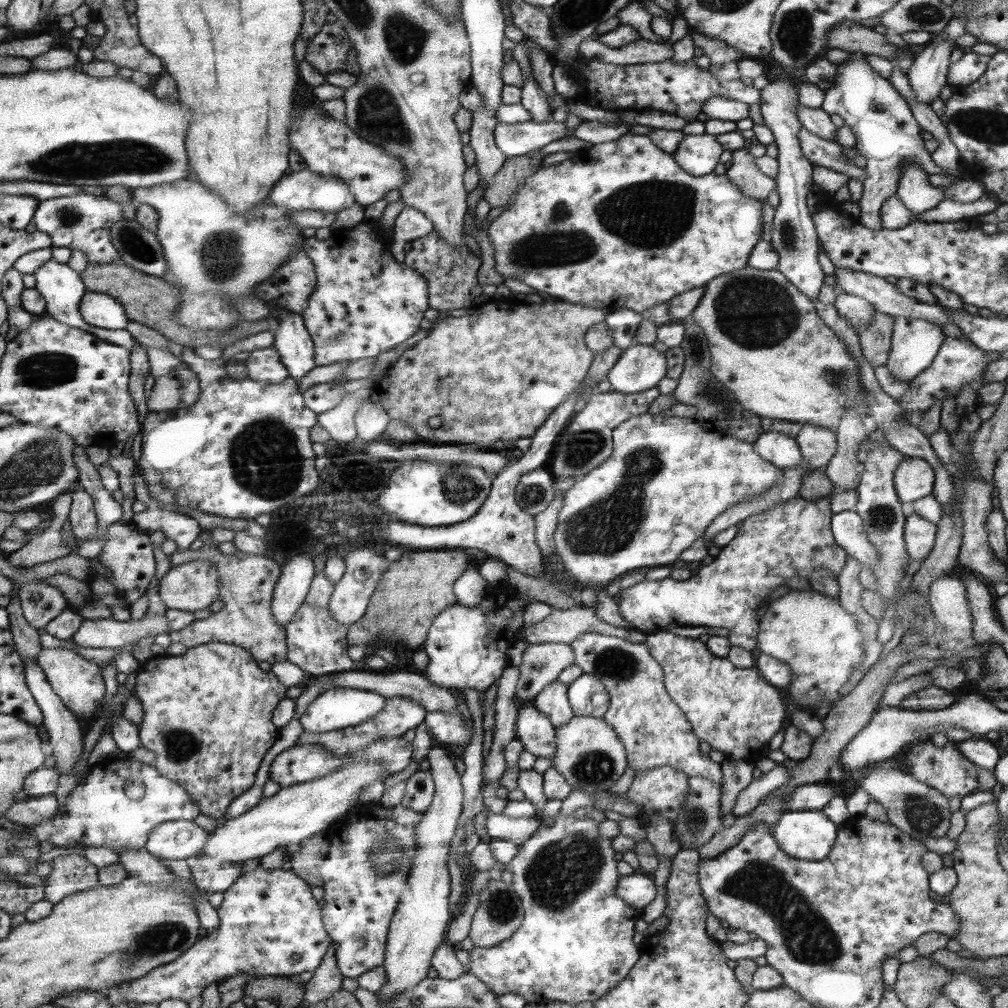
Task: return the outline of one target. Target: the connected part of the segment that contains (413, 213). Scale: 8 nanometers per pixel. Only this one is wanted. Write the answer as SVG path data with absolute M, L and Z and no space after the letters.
M403 207L393 222L392 256L399 262L403 260L403 246L433 230L432 222L416 208Z

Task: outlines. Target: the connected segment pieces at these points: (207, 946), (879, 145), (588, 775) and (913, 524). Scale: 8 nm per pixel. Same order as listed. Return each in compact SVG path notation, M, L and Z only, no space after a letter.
M258 866L241 874L222 893L223 901L216 908L216 930L206 932L172 962L152 968L141 978L104 989L102 992L112 1000L112 1005L122 1000L132 1005L158 1004L169 999L189 1003L201 995L205 987L231 976L296 977L300 972L313 972L319 966L330 945L321 922L321 908L313 900L305 880L289 867L261 869Z
M851 53L850 59L837 65L834 83L824 91L820 109L828 115L837 114L845 125L853 132L855 148L866 158L866 172L861 178L862 195L857 201L859 206L858 219L869 230L881 230L880 206L895 194L900 178L900 168L913 161L929 174L944 174L959 177L964 170L941 168L925 150L919 131L920 126L913 118L909 105L899 96L889 81L875 73L862 59L862 55Z
M571 715L568 722L554 728L555 753L552 768L565 780L570 789L581 789L583 793L608 790L623 774L627 762L624 745L616 736L616 731L602 717Z
M912 513L905 519L902 537L908 561L926 559L936 540L936 524Z

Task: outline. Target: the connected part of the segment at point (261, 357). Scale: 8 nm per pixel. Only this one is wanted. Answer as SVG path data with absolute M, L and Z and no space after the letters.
M272 347L249 352L248 358L243 363L248 370L246 378L249 380L273 384L283 382L288 377L279 354Z

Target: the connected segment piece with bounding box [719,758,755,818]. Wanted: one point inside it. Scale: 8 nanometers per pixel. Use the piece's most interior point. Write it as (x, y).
(736, 775)

